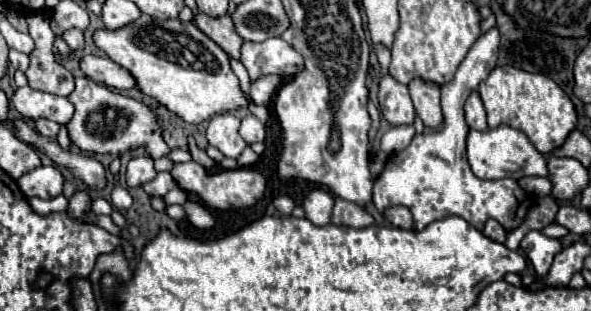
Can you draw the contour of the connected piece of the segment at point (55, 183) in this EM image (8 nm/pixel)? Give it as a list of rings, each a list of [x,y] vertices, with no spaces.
[[[42,165],[18,179],[18,185],[26,197],[40,197],[40,199],[60,195],[62,183],[64,183],[64,177],[60,169],[54,165]]]

